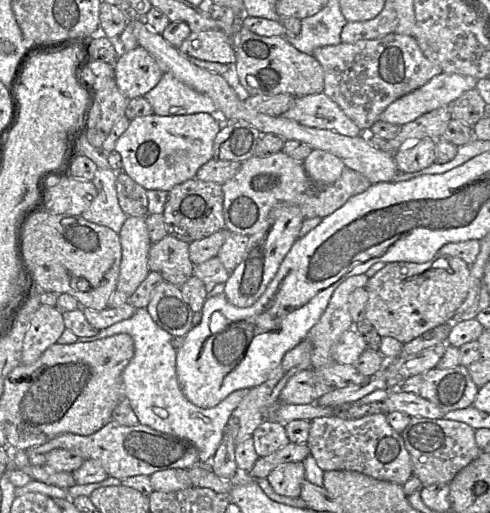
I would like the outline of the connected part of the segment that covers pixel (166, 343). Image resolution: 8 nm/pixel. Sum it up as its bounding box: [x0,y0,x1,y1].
[58,308,251,464]

